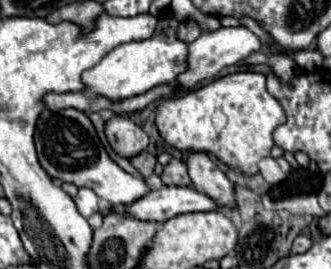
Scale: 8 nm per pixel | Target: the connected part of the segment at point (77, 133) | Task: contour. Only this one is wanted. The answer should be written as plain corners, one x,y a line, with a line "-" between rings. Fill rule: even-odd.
65,108
59,112
43,110
37,120
35,148
37,148
39,164
53,180
71,182
77,188
81,186
91,188
99,198
109,200
113,206
131,204
133,200
145,196
151,190
143,178
135,178
127,174
107,156
91,120
81,110
75,108

